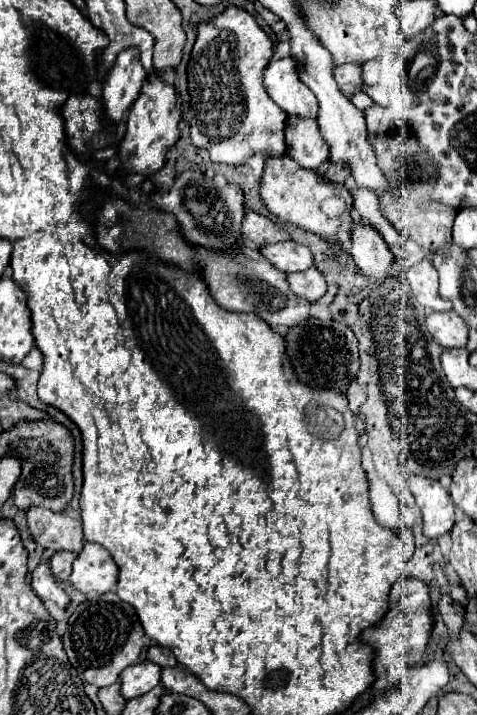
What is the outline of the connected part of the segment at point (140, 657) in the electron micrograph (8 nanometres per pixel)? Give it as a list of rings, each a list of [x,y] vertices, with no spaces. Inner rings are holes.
[[[114,591],[86,597],[74,609],[62,641],[68,659],[78,671],[80,679],[96,687],[116,683],[126,667],[142,663],[146,659],[148,643],[152,645],[152,639],[144,633],[134,607],[124,603]]]

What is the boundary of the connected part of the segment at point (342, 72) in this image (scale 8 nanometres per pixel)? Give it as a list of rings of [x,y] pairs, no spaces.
[[[356,63],[338,65],[334,69],[334,79],[346,97],[354,97],[354,93],[362,89],[362,67]]]

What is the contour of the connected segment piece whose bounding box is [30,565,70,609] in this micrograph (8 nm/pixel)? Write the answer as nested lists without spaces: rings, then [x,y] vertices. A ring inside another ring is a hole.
[[[38,565],[38,567],[30,573],[30,585],[32,585],[34,593],[36,593],[40,599],[50,599],[50,601],[58,603],[62,609],[68,607],[70,599],[68,599],[66,591],[64,591],[64,589],[56,583],[56,579],[52,577],[50,567]]]

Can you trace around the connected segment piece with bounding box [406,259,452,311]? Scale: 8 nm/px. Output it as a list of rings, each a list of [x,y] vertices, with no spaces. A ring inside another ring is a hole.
[[[424,259],[418,265],[408,269],[408,283],[410,289],[420,305],[424,305],[428,311],[450,311],[452,303],[448,299],[442,299],[438,293],[438,271],[434,269],[432,261]]]

